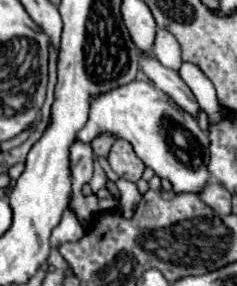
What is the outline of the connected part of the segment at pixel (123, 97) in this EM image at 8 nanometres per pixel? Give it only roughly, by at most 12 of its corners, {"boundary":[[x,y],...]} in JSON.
{"boundary":[[164,91],[90,99],[76,139],[134,147],[176,193],[208,183],[208,137]]}

